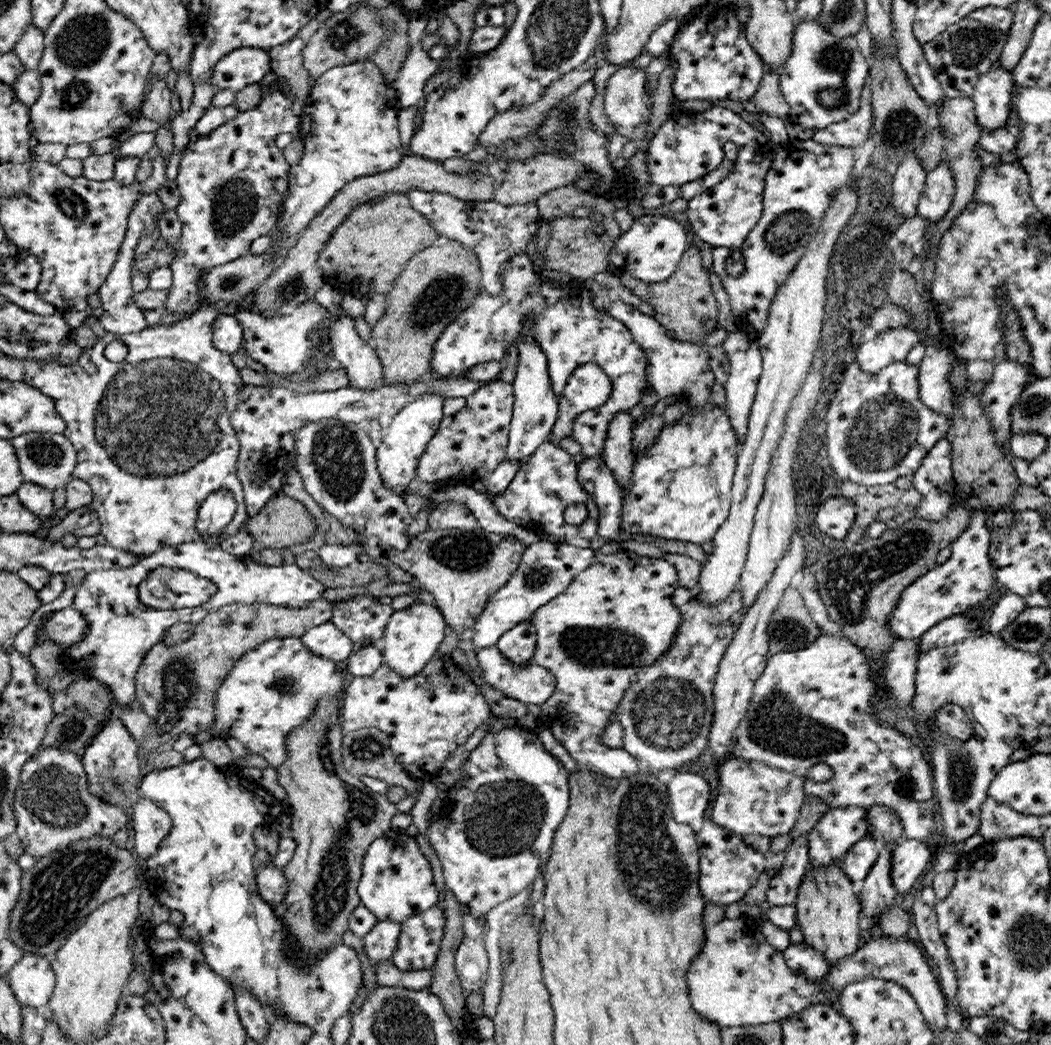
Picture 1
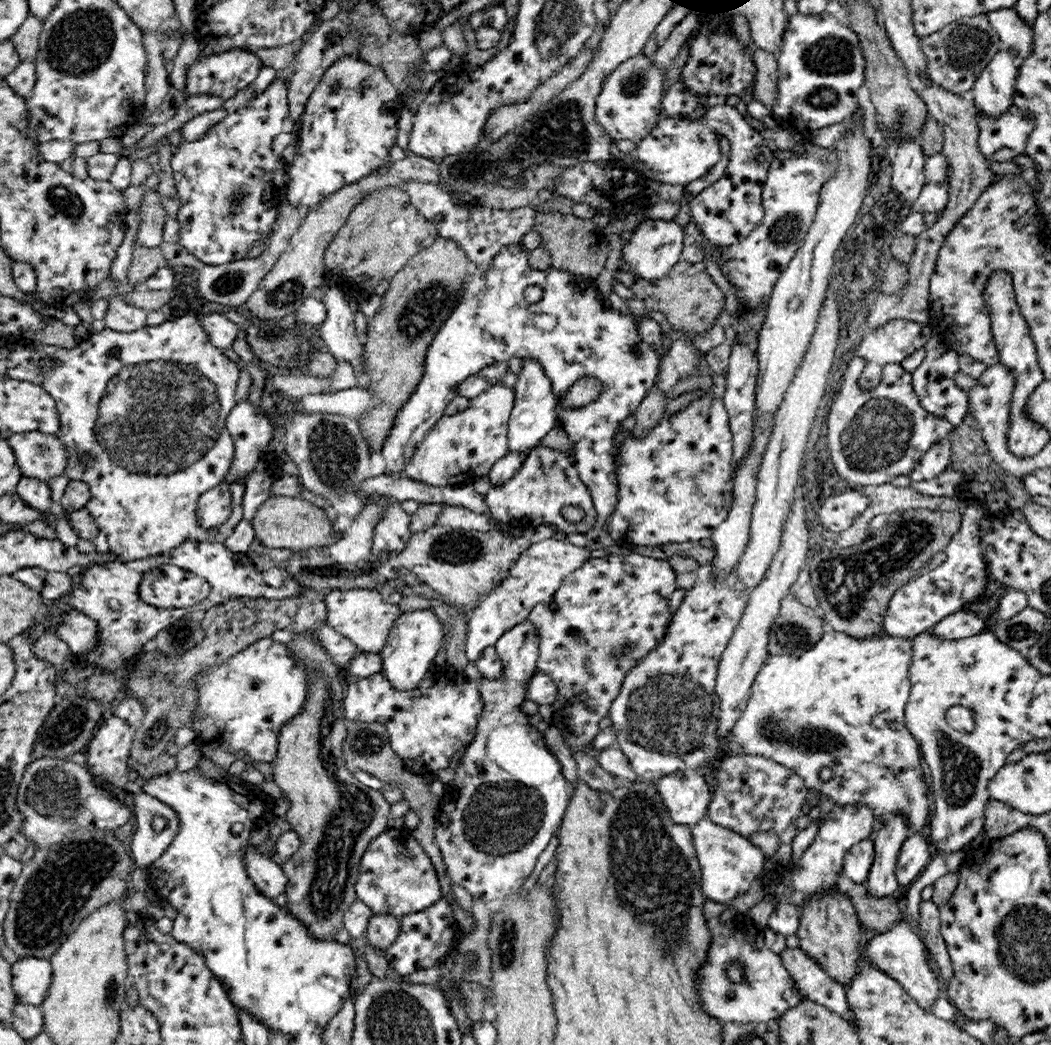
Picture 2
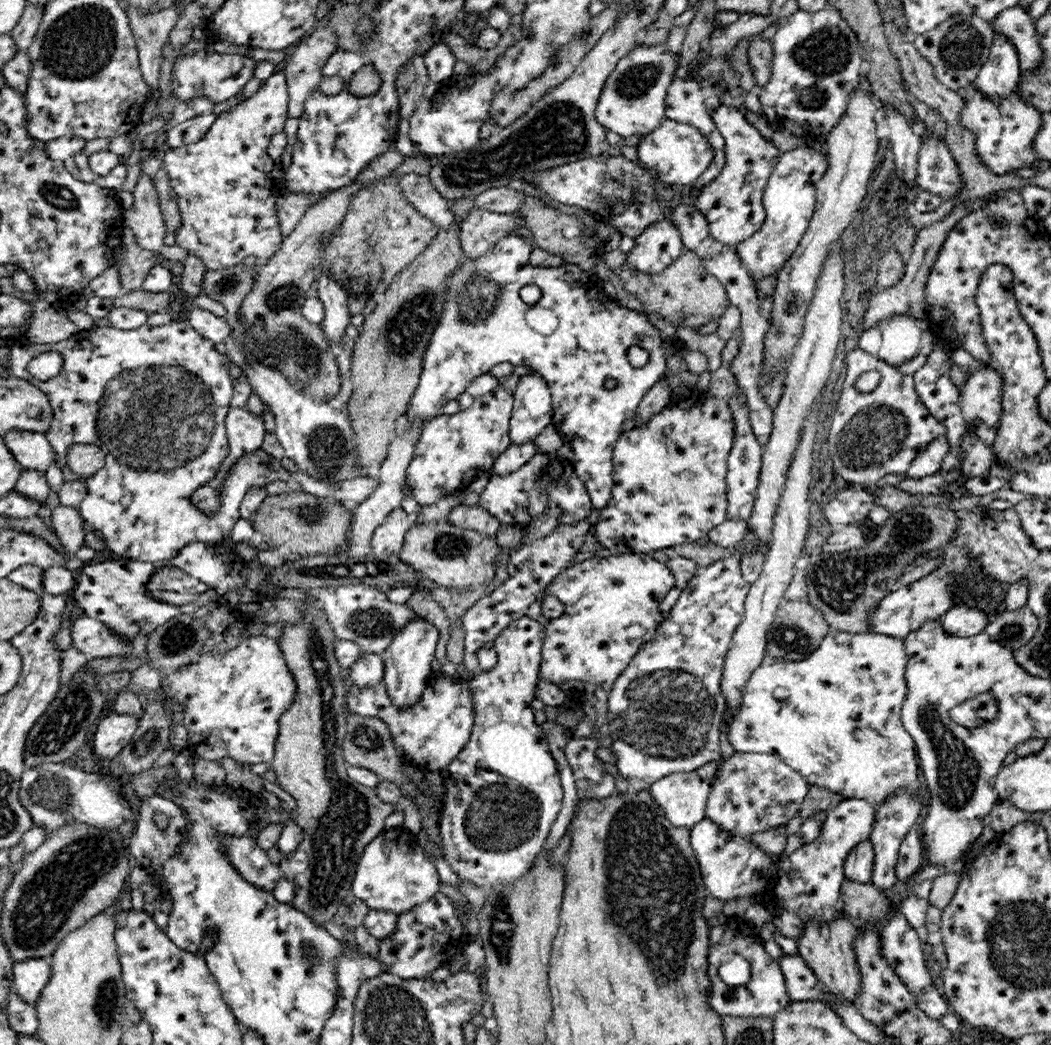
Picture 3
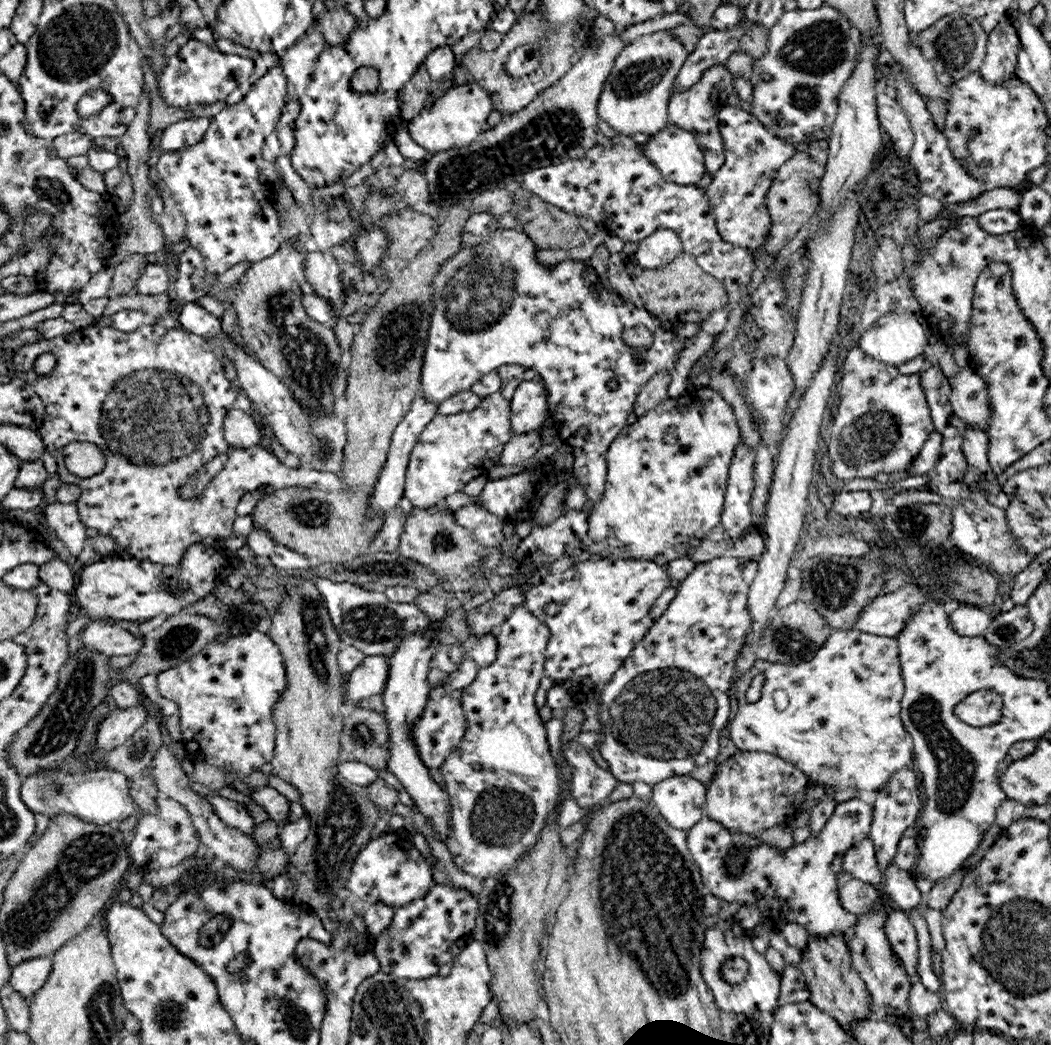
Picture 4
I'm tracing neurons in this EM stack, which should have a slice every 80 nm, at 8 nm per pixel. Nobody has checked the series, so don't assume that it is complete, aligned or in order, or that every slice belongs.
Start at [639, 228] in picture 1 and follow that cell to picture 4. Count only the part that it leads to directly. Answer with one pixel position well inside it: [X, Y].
[658, 250]

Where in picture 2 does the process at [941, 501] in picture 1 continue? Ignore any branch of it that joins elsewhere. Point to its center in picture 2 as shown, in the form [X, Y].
[938, 459]

